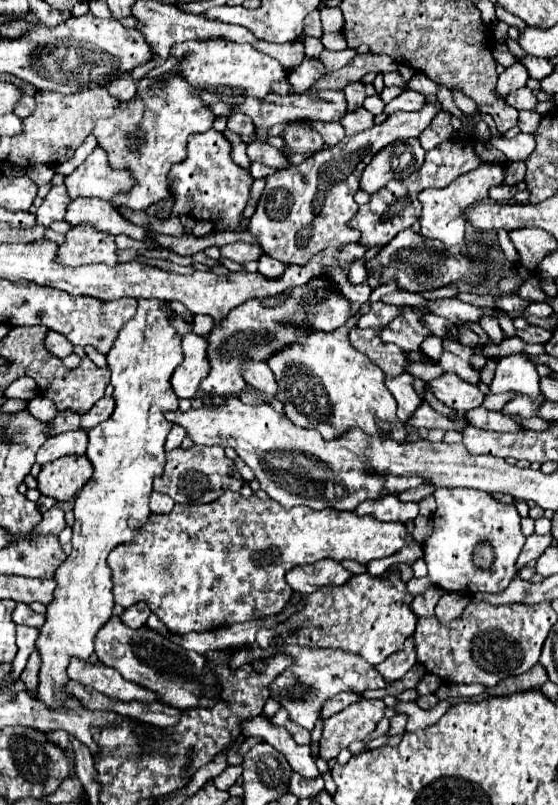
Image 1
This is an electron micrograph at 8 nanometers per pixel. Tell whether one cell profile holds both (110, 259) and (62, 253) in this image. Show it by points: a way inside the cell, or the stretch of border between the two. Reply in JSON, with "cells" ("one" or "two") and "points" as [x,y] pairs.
{"cells":"one","points":[[86,258]]}

